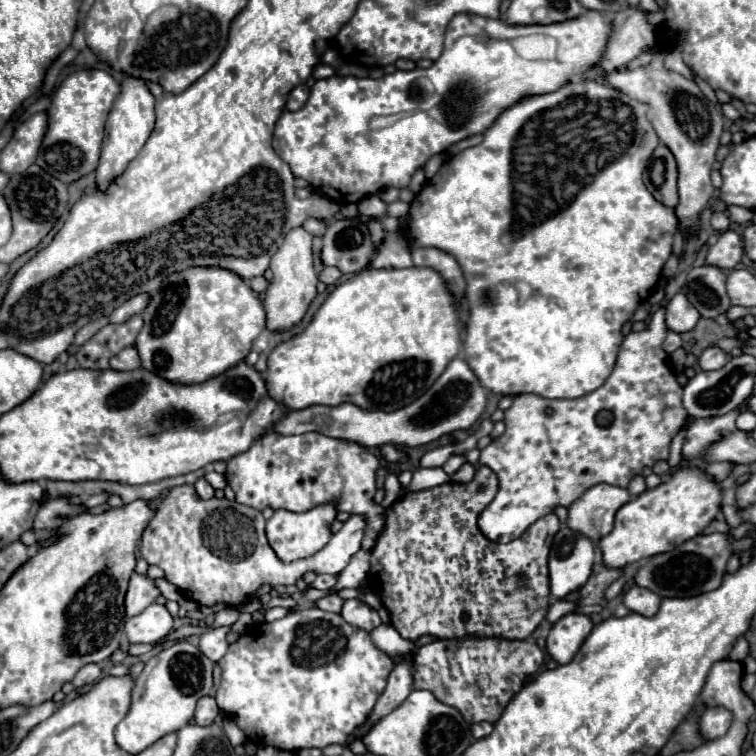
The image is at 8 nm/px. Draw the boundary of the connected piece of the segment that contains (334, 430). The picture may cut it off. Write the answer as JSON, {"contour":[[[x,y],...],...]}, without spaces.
{"contour":[[[454,358],[444,374],[434,382],[428,394],[414,400],[410,406],[404,406],[396,412],[382,410],[362,410],[354,404],[338,404],[338,406],[308,406],[302,410],[286,410],[282,420],[278,420],[272,430],[278,434],[304,434],[304,432],[320,432],[332,438],[344,438],[350,442],[358,442],[362,446],[384,446],[384,444],[406,444],[406,446],[422,446],[432,440],[438,440],[442,434],[454,430],[472,428],[486,408],[486,388],[480,386],[476,374],[462,358]]]}

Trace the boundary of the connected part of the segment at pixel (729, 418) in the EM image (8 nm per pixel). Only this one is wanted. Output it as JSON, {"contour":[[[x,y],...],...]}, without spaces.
{"contour":[[[736,410],[716,418],[696,418],[686,432],[686,442],[682,450],[684,458],[686,460],[700,458],[710,442],[716,442],[718,438],[730,434],[736,428],[736,418],[738,418]]]}

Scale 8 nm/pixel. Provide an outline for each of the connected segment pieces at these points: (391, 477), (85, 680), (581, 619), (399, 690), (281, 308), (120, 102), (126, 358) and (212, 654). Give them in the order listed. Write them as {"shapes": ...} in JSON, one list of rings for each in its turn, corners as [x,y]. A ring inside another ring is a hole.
{"shapes":[[[[388,474],[388,476],[386,476],[384,490],[386,490],[386,498],[384,498],[382,506],[384,506],[384,508],[388,508],[388,506],[392,506],[392,504],[394,504],[394,500],[398,498],[398,494],[400,494],[400,490],[402,490],[400,480],[398,480],[398,474]]],[[[88,664],[88,666],[84,666],[76,676],[74,676],[74,680],[72,680],[72,684],[76,686],[76,688],[82,688],[84,684],[94,684],[98,678],[100,678],[100,666],[98,664]]],[[[566,614],[558,622],[552,624],[552,630],[546,638],[546,652],[556,660],[558,664],[566,664],[574,658],[574,654],[580,650],[582,642],[592,630],[592,622],[586,614]]],[[[402,660],[402,662],[396,662],[390,678],[388,678],[388,684],[386,684],[386,690],[382,692],[382,696],[378,698],[372,714],[368,716],[368,720],[358,726],[354,730],[354,736],[356,738],[362,738],[366,734],[366,730],[378,722],[380,718],[384,718],[386,714],[390,714],[390,710],[398,708],[406,698],[408,694],[414,690],[414,678],[412,678],[412,666],[410,666],[412,660]]],[[[294,228],[286,234],[286,242],[276,250],[274,258],[270,260],[270,270],[274,278],[264,296],[264,310],[266,310],[266,326],[270,330],[286,330],[296,326],[308,310],[308,304],[316,296],[316,272],[312,266],[312,236],[304,228]]],[[[126,76],[120,82],[120,94],[108,114],[106,122],[106,136],[102,144],[100,164],[96,170],[96,184],[100,188],[106,188],[112,178],[122,174],[130,160],[136,158],[140,148],[146,144],[150,132],[154,130],[154,96],[148,90],[148,82],[142,78]]],[[[128,346],[126,350],[118,352],[112,360],[110,360],[110,368],[114,370],[134,370],[140,366],[140,358],[138,358],[138,350],[136,346]]],[[[222,626],[222,628],[214,628],[210,632],[204,632],[200,636],[200,642],[198,642],[198,648],[202,650],[202,654],[206,654],[212,662],[218,662],[226,650],[228,650],[228,642],[226,642],[226,634],[228,634],[228,628]]]]}

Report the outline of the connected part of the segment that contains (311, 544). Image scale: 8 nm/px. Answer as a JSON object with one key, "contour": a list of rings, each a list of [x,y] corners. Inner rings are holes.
{"contour":[[[326,502],[322,506],[314,506],[314,510],[308,512],[290,512],[290,510],[274,510],[272,518],[266,522],[266,536],[270,546],[274,548],[274,552],[278,554],[278,558],[282,562],[292,562],[298,558],[308,558],[312,554],[316,554],[318,550],[322,550],[332,532],[330,532],[330,524],[336,520],[336,506],[332,502]]]}

